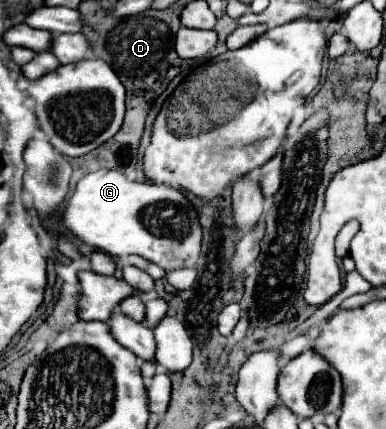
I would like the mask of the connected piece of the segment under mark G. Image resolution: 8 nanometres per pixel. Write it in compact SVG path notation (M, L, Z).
M100 169L82 177L64 211L64 225L84 243L112 257L140 255L166 273L196 267L202 227L194 205L170 185L128 181L120 171Z

